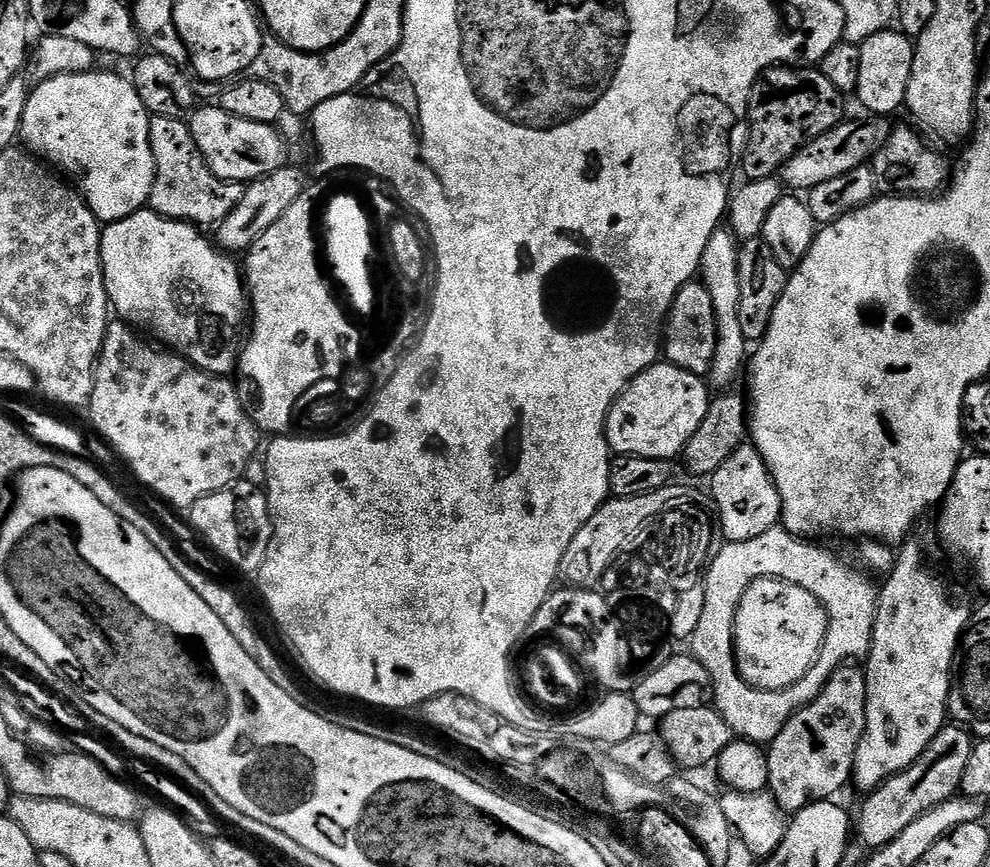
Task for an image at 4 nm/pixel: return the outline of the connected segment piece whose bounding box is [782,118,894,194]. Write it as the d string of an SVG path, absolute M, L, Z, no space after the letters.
M864 118L868 120L845 119L843 124L811 140L802 150L795 152L782 169L782 183L785 189L796 194L807 194L814 186L839 178L850 170L865 167L884 145L884 139L892 131L894 124L888 118Z

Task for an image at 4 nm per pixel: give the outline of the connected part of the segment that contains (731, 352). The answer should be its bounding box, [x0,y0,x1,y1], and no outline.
[698,226,750,390]

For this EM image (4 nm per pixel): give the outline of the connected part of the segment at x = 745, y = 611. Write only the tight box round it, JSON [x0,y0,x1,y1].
[732,576,832,696]

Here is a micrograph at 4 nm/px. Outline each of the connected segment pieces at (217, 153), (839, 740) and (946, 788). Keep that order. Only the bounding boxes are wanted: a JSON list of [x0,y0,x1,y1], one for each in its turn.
[[187,106,290,186],[766,666,866,814],[860,722,974,850]]

